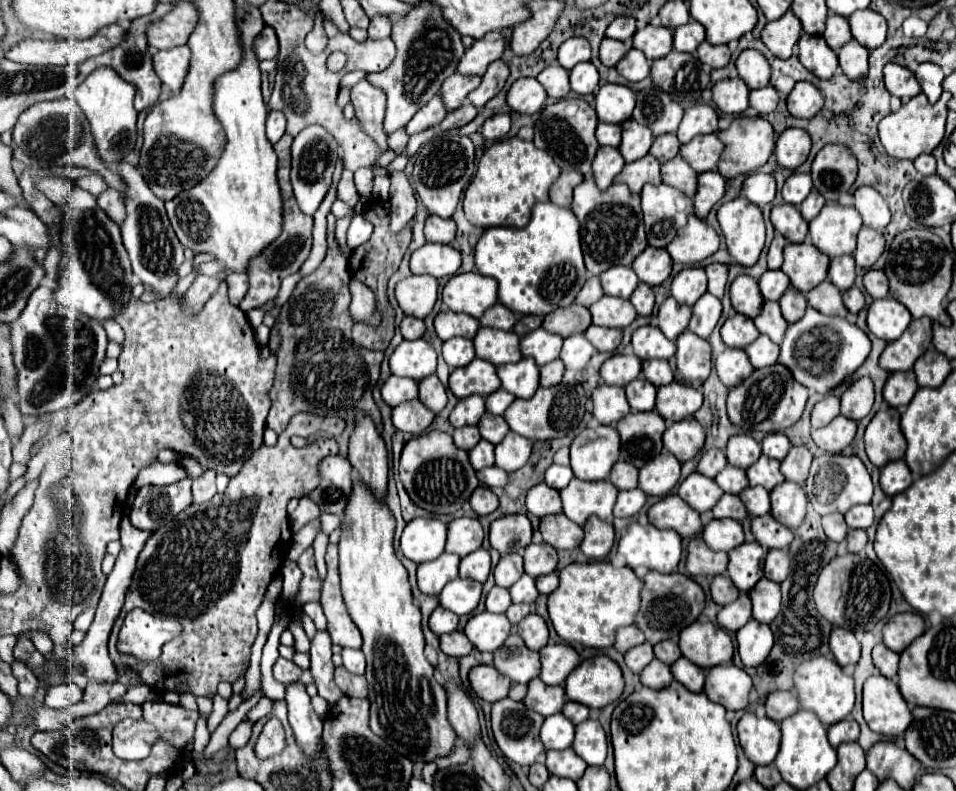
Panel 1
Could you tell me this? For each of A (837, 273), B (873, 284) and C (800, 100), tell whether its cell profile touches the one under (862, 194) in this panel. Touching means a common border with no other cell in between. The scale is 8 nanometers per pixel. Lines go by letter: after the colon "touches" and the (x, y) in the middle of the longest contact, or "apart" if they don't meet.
A: apart
B: apart
C: apart

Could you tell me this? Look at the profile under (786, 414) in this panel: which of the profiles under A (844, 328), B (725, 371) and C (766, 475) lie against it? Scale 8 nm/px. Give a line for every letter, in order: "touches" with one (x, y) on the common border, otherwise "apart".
A: touches (792, 375)
B: touches (742, 380)
C: apart

